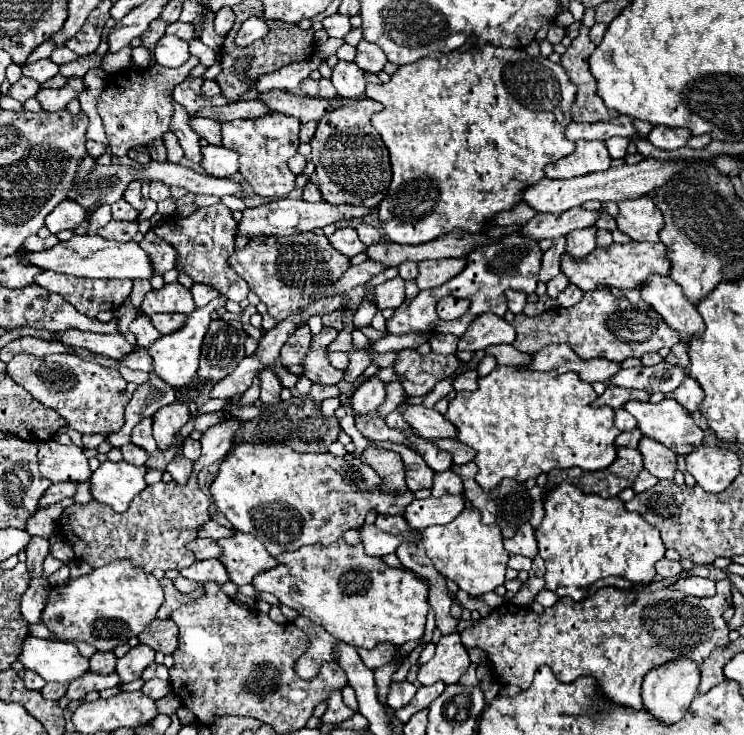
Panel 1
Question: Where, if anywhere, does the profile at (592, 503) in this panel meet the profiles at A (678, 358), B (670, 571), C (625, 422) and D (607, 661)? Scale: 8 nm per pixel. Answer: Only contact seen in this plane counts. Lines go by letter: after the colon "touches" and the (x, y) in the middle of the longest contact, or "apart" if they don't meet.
A: apart
B: touches (656, 563)
C: apart
D: touches (574, 599)

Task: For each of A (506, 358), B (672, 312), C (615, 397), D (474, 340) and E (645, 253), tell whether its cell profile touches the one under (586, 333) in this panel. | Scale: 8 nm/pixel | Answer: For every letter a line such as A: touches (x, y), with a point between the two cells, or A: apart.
A: touches (521, 351)
B: touches (661, 317)
C: apart
D: touches (515, 333)
E: touches (595, 288)

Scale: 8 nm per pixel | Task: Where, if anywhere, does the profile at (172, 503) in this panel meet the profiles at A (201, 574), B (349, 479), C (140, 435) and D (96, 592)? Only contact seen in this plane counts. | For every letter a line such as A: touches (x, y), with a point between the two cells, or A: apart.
A: touches (187, 566)
B: touches (224, 457)
C: apart
D: touches (125, 559)

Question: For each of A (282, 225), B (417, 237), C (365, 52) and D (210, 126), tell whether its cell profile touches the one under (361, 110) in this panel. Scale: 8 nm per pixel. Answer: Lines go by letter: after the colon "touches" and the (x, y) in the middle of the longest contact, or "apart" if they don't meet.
A: touches (348, 203)
B: touches (383, 143)
C: apart
D: apart

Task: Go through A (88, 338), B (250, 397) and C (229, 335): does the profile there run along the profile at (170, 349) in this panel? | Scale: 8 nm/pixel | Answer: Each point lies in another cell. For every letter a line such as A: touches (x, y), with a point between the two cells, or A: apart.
A: apart
B: apart
C: touches (200, 349)

